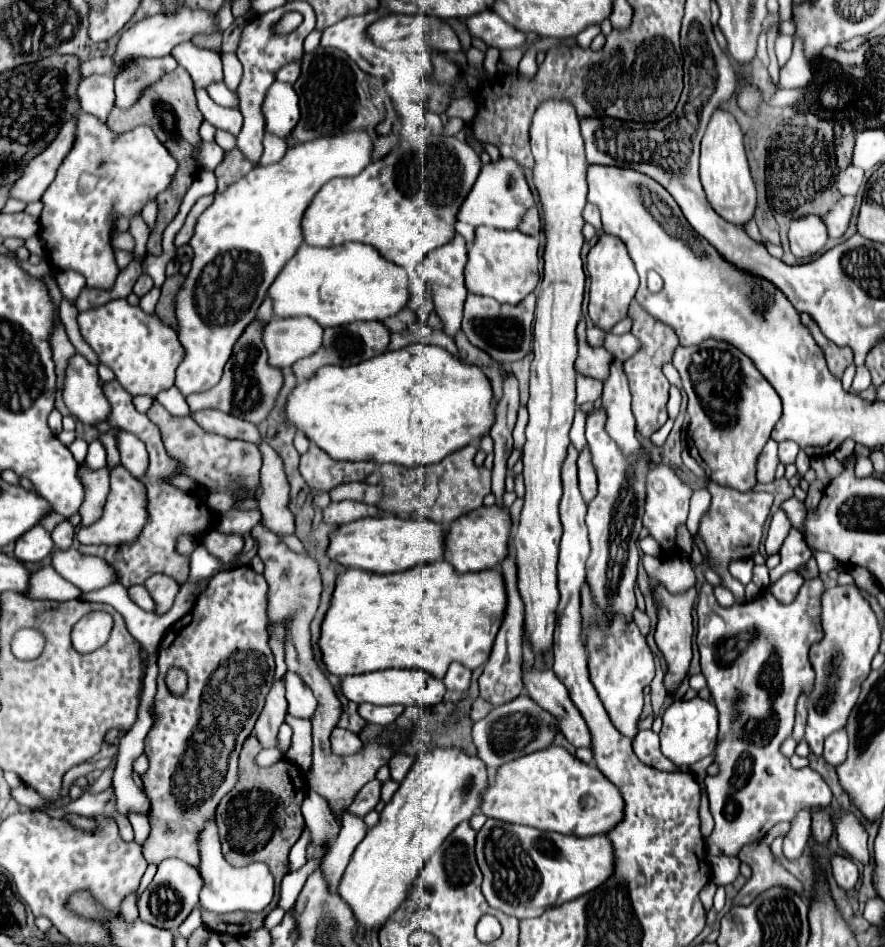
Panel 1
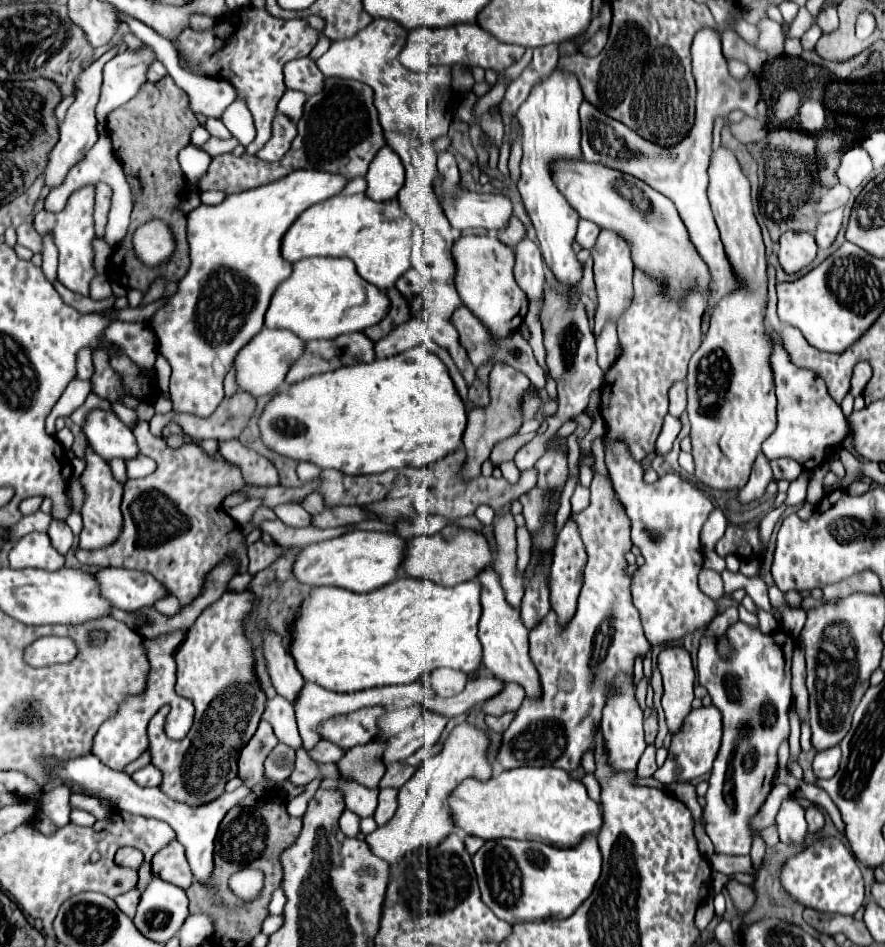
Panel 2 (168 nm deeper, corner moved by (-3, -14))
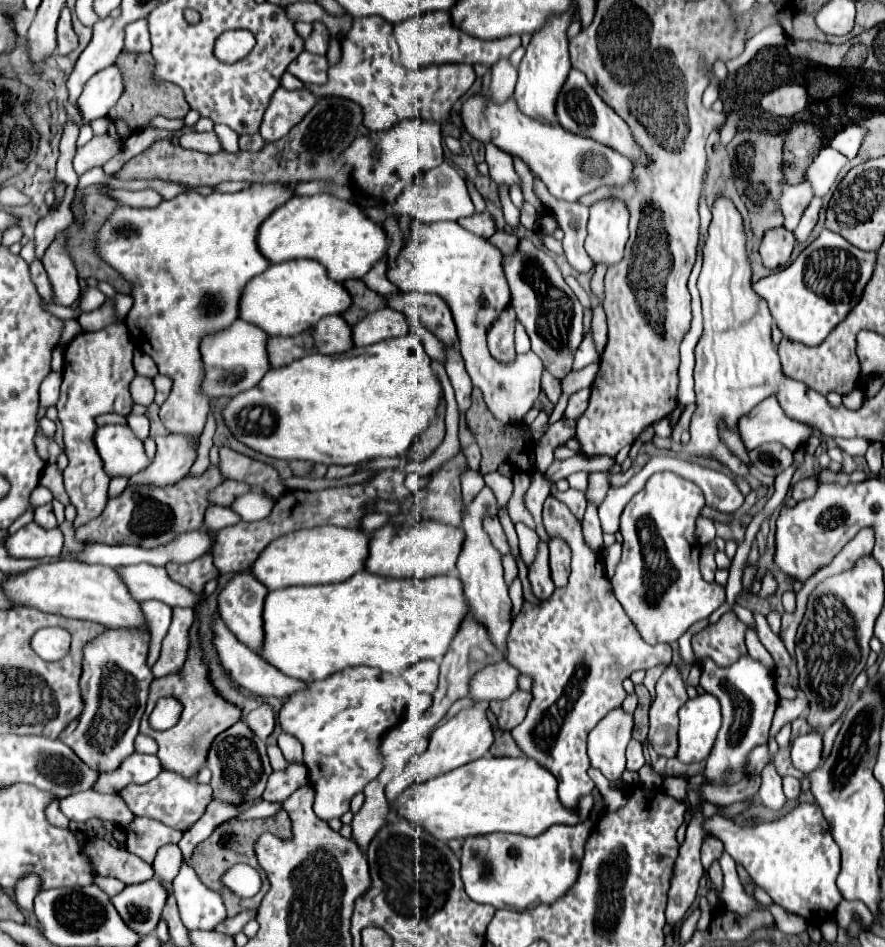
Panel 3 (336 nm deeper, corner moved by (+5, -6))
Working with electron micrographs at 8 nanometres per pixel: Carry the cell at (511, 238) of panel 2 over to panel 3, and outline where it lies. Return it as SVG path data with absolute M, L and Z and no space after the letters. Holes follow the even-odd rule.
M485 210L481 214L473 214L469 218L461 218L457 220L465 230L477 234L477 236L483 236L483 238L489 238L491 234L495 234L495 222L491 218L491 214Z

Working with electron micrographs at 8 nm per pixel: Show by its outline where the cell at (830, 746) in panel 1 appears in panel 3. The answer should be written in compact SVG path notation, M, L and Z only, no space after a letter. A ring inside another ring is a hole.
M809 732L803 736L797 736L791 744L793 754L791 754L791 762L797 770L801 770L803 774L813 772L819 764L821 764L821 750L823 750L823 740L819 732Z

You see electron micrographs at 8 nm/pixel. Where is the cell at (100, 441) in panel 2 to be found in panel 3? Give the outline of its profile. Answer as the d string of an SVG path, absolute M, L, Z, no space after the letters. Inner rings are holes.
M129 426L97 428L95 444L109 478L131 478L151 464L151 460L145 454L143 442L133 434Z

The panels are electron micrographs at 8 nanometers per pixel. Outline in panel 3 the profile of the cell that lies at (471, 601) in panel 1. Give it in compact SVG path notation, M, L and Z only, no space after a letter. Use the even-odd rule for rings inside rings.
M359 570L355 572L351 578L347 578L345 582L337 582L337 584L321 584L321 586L289 586L289 588L279 588L279 590L271 590L265 598L263 604L263 632L265 632L265 640L259 648L259 656L263 660L267 660L271 666L275 666L277 670L281 670L283 674L303 680L303 682L311 682L311 680L321 680L327 678L333 672L341 672L349 666L375 666L383 672L389 674L401 674L403 670L407 670L409 666L413 666L419 660L439 660L445 656L445 652L449 650L451 638L457 632L461 620L467 614L467 600L463 596L461 590L461 580L457 576L433 576L427 580L397 580L397 578L383 578L383 576L375 576L367 570Z

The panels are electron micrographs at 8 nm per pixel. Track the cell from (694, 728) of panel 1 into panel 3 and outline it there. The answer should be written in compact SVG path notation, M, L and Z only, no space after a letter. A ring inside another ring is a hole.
M711 694L689 698L679 710L679 754L683 764L701 762L709 756L721 728L721 706Z

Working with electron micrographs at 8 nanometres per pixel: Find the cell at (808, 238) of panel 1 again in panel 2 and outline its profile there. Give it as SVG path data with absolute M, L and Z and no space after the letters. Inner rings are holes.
M785 232L779 246L779 262L787 274L807 268L817 256L817 242L809 232Z

